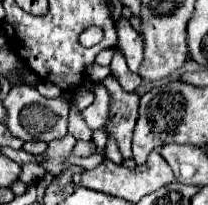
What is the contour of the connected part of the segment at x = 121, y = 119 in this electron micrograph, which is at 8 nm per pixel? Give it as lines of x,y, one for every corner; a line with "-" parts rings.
109,75
103,85
107,87
111,95
109,103
109,121
107,121
107,133
117,141
119,151
123,159
131,159
131,137
133,137
133,127
137,121
137,105
139,105
139,95
137,93
127,93
121,89
117,79

